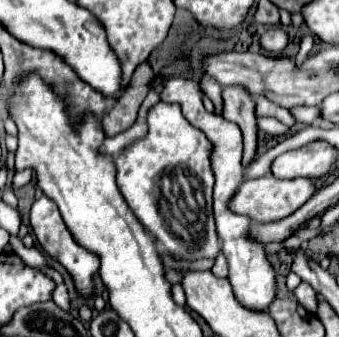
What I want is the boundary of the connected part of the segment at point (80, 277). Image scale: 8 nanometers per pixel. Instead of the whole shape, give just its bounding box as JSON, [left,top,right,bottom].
[31,195,99,295]

